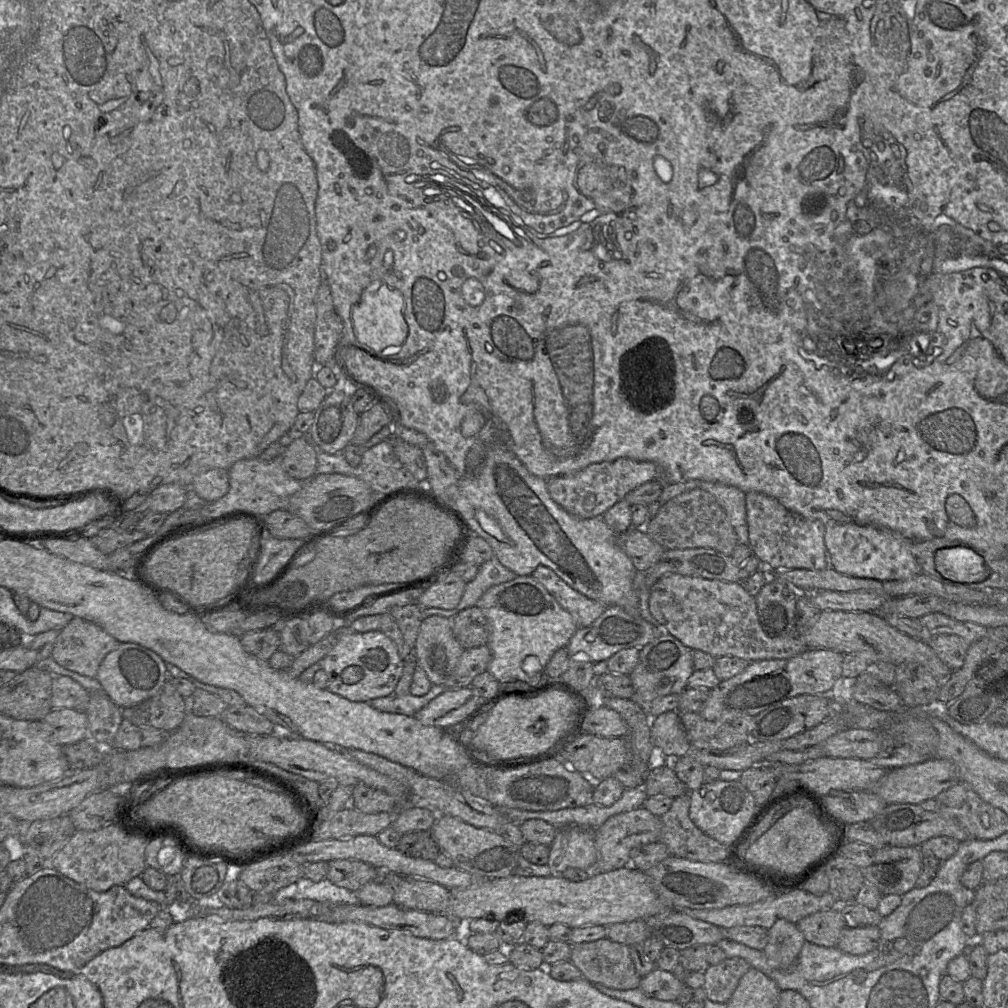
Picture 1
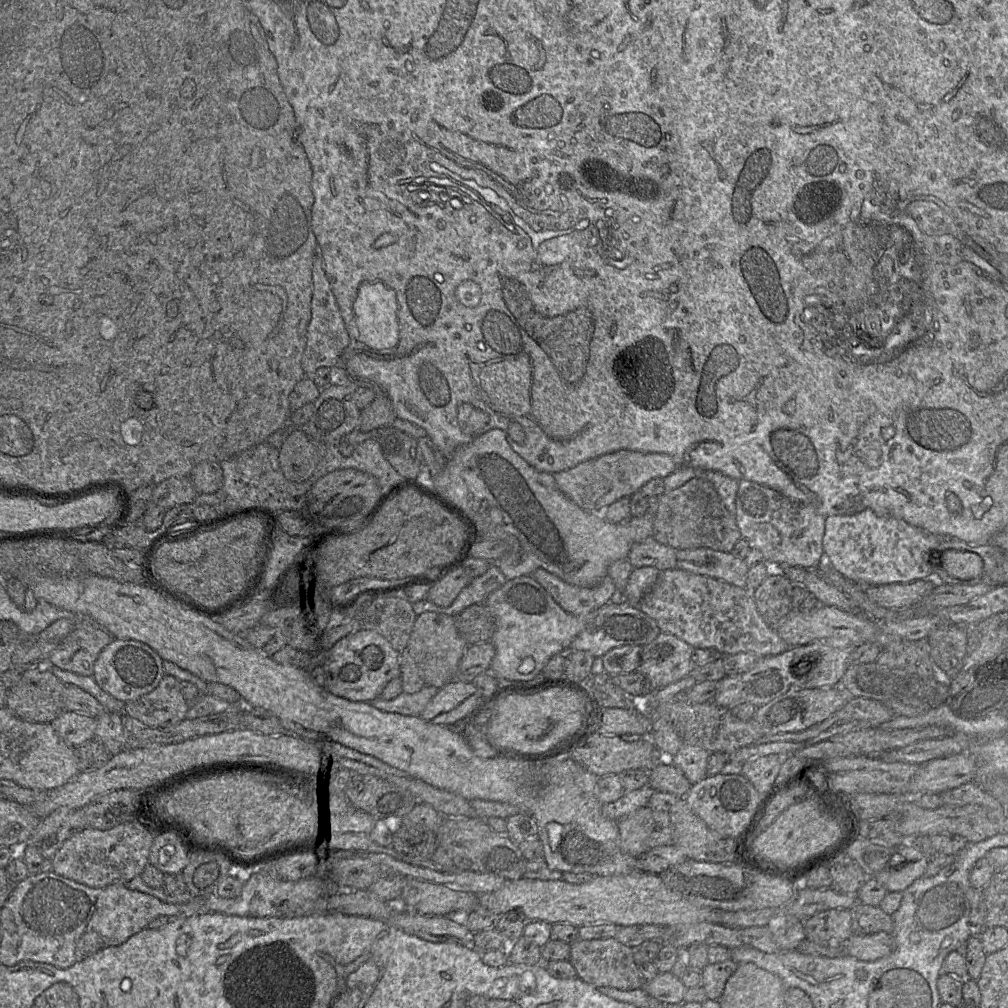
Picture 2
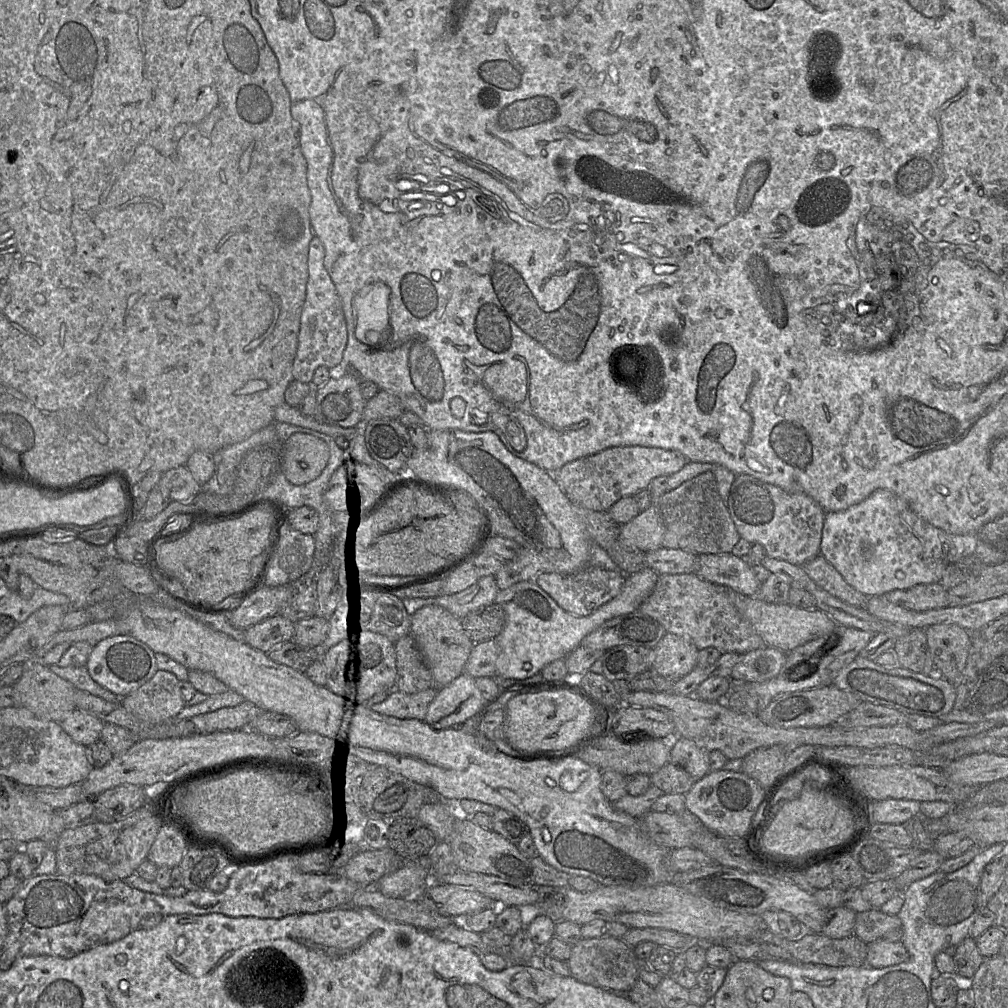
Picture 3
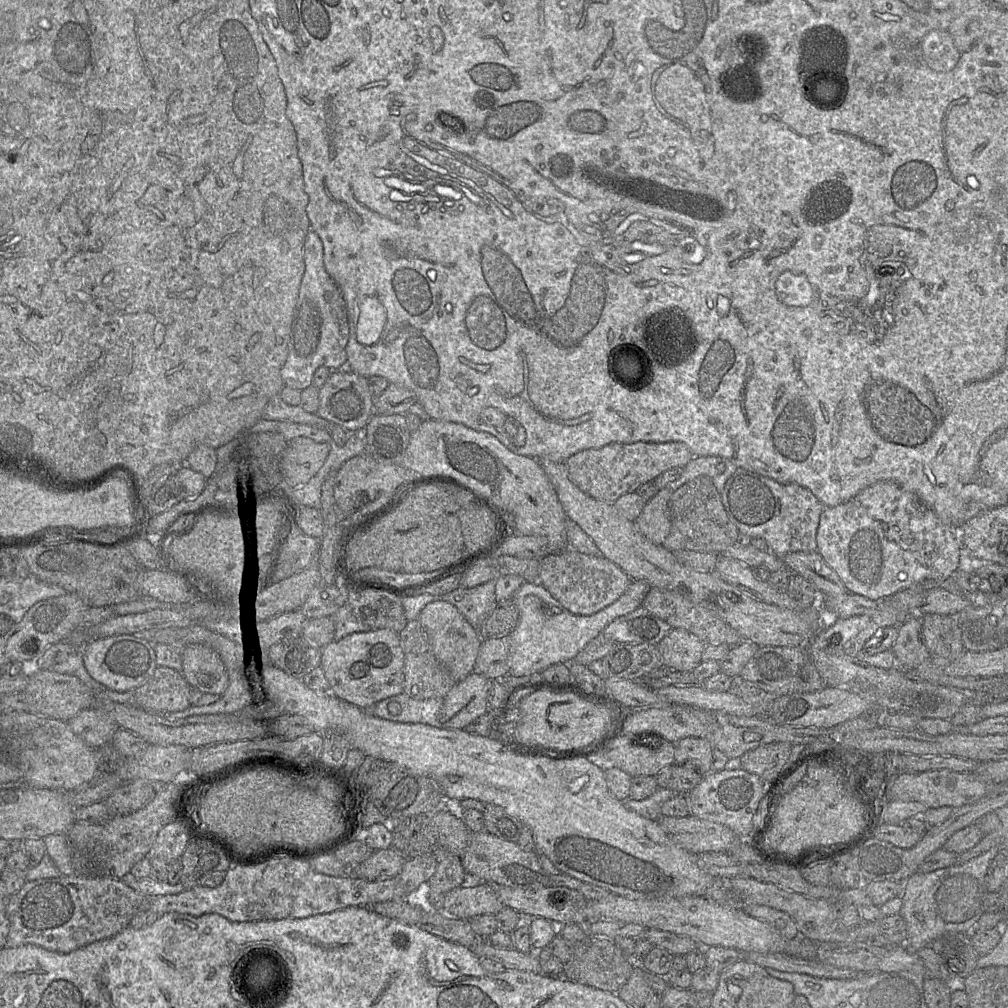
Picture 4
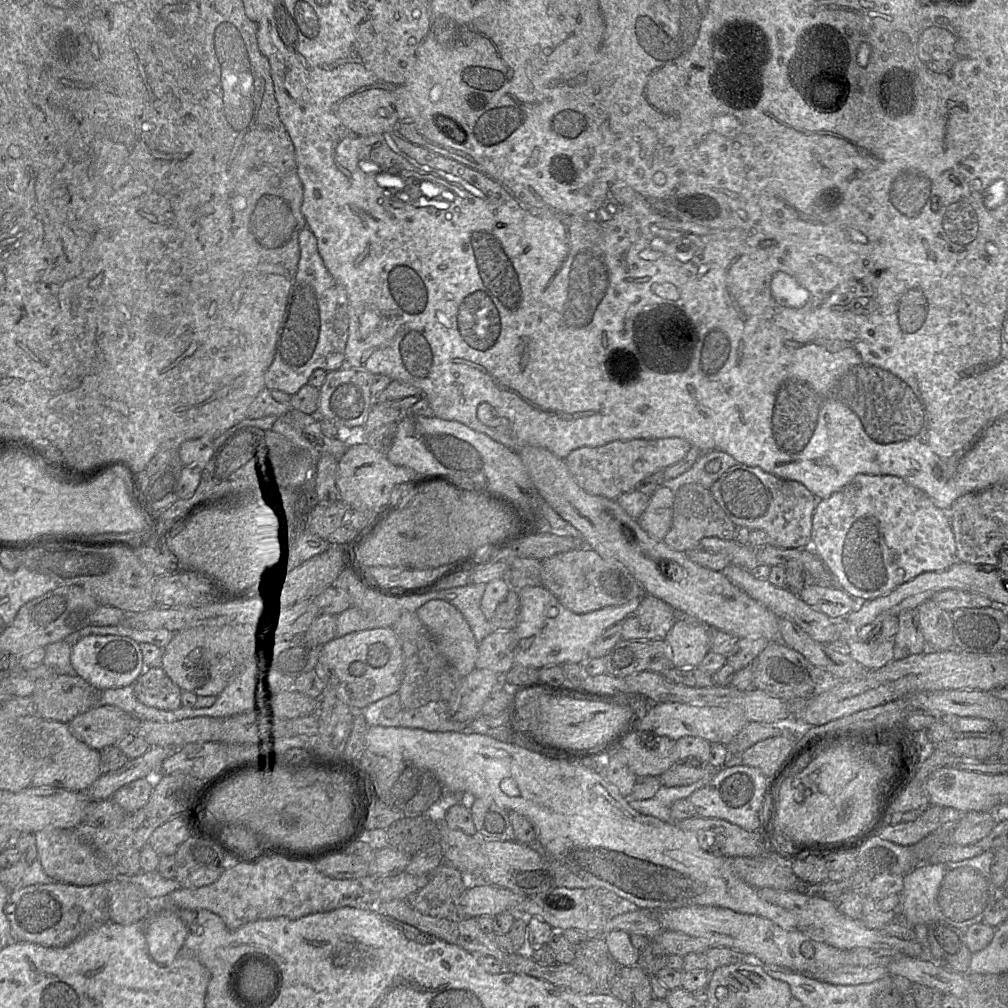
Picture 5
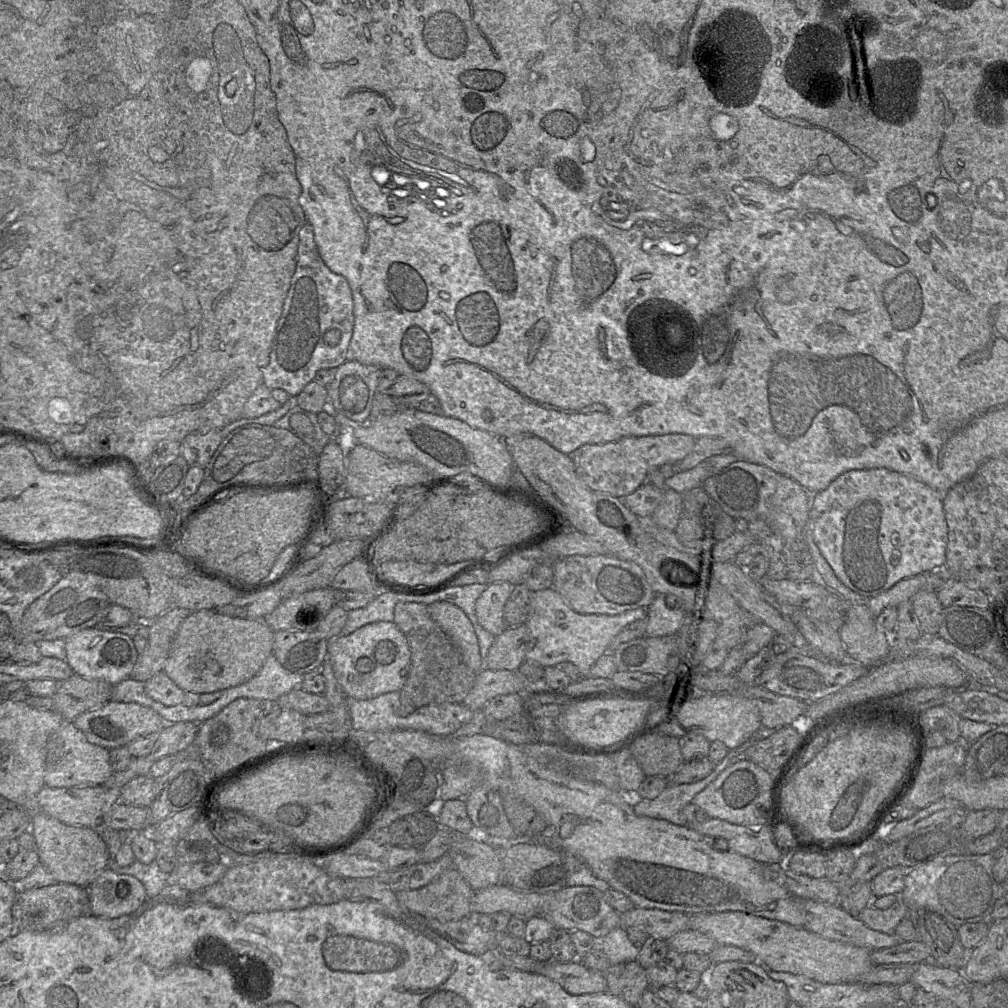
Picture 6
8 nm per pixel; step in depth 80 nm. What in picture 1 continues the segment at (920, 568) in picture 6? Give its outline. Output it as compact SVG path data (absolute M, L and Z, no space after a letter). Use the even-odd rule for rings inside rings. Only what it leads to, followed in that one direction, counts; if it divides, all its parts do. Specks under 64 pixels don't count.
M854 523L827 525L824 543L832 559L832 568L847 576L895 581L921 573L912 553L913 541L885 528Z

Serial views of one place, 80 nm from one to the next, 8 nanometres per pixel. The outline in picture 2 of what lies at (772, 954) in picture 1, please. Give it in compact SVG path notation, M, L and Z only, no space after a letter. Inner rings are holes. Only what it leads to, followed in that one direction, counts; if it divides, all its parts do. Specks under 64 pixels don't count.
M775 915L769 920L767 927L780 951L795 950L806 938L804 920L793 915Z

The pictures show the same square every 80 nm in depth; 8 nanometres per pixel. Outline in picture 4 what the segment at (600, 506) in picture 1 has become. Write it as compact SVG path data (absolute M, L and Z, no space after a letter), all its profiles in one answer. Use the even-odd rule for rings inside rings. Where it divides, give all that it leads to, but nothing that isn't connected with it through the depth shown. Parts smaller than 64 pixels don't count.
M683 442L610 443L570 456L564 463L570 480L590 497L614 504L622 495L634 492L640 485L653 481L661 473L675 467L684 468L693 454Z

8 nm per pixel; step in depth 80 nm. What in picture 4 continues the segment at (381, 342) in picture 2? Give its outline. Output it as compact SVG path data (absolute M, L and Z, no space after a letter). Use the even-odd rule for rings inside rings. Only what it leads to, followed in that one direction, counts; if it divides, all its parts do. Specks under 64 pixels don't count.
M367 296L360 301L358 310L357 341L363 345L373 345L380 339L386 324L385 307L377 297Z

